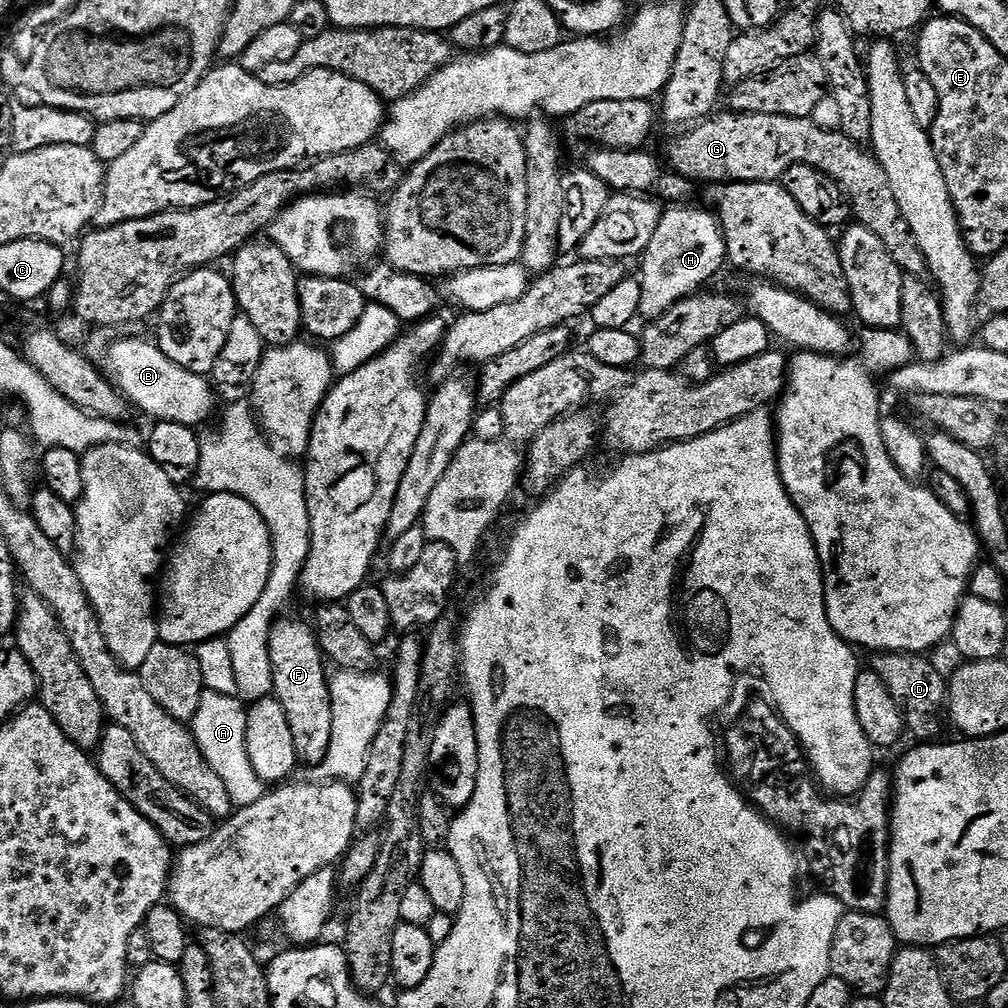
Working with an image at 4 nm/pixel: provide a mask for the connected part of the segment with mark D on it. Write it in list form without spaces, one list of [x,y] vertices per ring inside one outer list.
[[[878,652],[871,657],[871,671],[882,678],[886,690],[898,702],[904,714],[906,728],[912,732],[920,742],[932,742],[937,739],[940,732],[939,716],[945,711],[948,702],[948,680],[934,670],[931,659],[927,655],[915,652]]]

